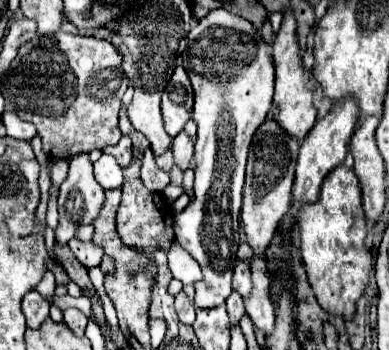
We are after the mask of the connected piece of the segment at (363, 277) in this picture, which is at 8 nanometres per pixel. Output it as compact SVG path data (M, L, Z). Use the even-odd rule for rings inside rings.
M347 165L333 169L323 179L319 199L299 207L297 227L303 265L317 301L325 305L325 311L351 319L355 313L355 303L361 299L373 267L371 253L365 245L369 229L361 209L361 189L355 171Z

